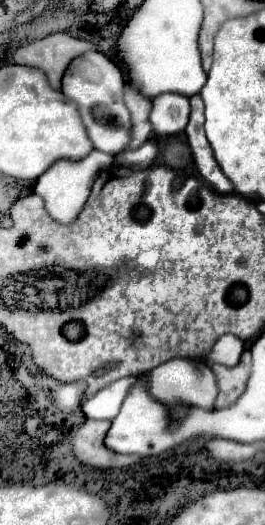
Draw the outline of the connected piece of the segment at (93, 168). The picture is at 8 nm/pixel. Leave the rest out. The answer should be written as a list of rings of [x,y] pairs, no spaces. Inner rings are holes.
[[[92,149],[92,153],[88,153],[88,157],[80,159],[80,161],[56,161],[56,165],[52,165],[52,169],[48,169],[48,173],[42,173],[36,181],[34,191],[44,199],[48,213],[62,225],[72,223],[78,213],[82,211],[92,183],[98,177],[98,173],[106,167],[106,163],[112,163],[114,157],[108,153],[98,153],[98,149]]]

